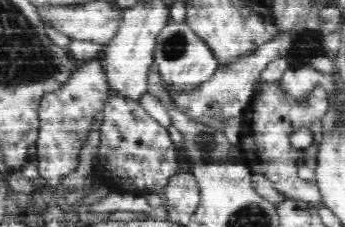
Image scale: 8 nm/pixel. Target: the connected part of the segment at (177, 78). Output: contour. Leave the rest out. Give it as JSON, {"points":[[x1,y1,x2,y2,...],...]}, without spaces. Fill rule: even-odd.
{"points":[[170,21,158,36,154,53,154,64,161,74,162,80,175,92,195,90,213,77,220,65,210,47,186,24,186,22]]}

